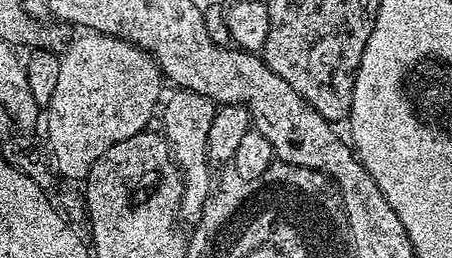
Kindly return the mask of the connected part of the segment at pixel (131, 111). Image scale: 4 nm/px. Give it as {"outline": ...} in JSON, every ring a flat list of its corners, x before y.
{"outline":[[83,33,79,40,62,52,57,73,57,86,45,104,45,123,47,119,47,139,51,142,51,155,59,166,59,171,67,179,86,180,93,169,97,157,105,149,113,149,117,141,133,137,148,126,155,102,159,99,161,72,155,60,146,51,123,39,111,35]]}

